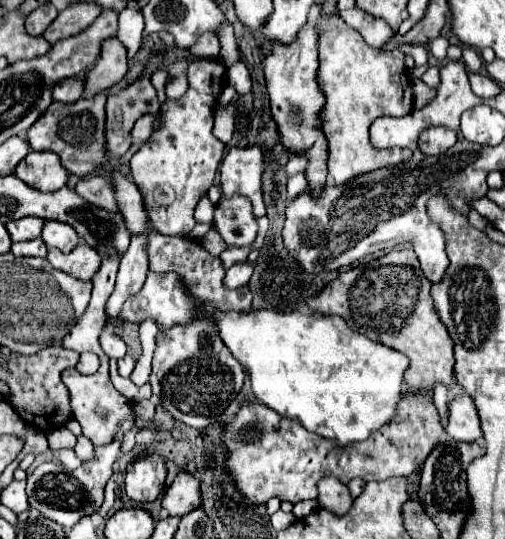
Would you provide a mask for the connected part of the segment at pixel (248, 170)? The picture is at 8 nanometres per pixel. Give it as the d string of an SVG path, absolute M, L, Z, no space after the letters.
M230 147L220 165L220 187L226 197L240 193L252 201L254 215L266 215L266 207L262 201L260 177L264 171L262 149L254 147Z

